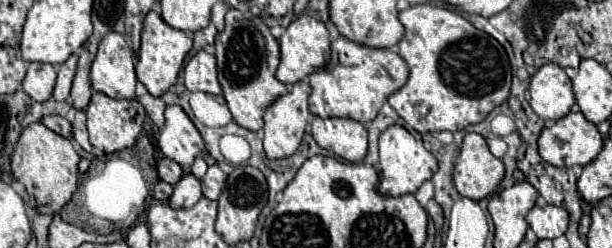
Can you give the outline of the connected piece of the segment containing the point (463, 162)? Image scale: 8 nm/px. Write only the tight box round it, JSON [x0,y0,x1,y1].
[454,132,504,200]

